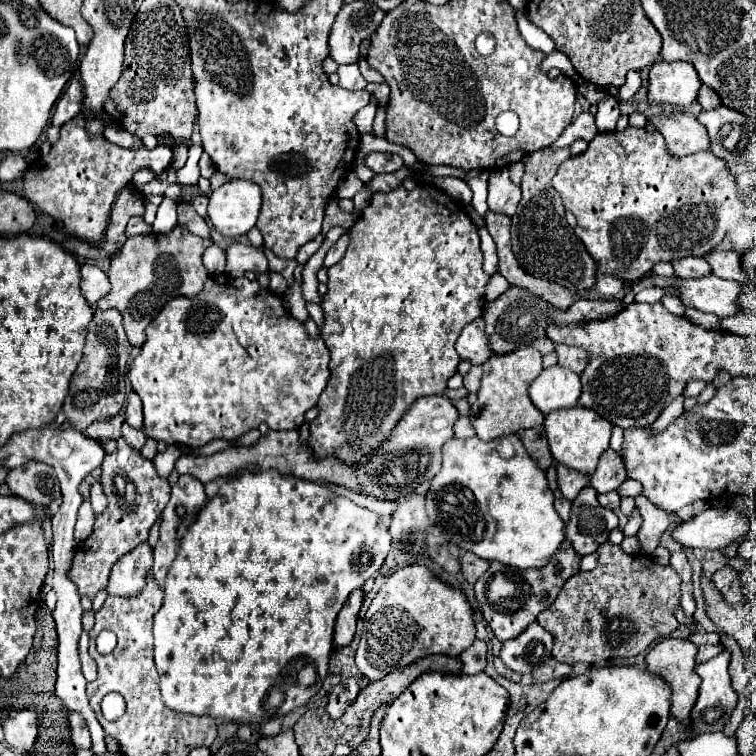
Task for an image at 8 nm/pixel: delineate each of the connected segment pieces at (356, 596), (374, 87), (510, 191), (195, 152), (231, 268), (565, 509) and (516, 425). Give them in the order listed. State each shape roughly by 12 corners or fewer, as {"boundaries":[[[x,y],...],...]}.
{"boundaries":[[[363,592],[347,598],[335,622],[335,650],[351,644]],[[367,84],[365,90],[377,100],[379,106],[387,106],[389,86]],[[507,168],[491,170],[489,210],[513,216],[521,188]],[[201,146],[189,148],[189,160],[177,170],[179,186],[197,186]],[[233,242],[225,250],[229,276],[267,270],[263,248]],[[557,490],[555,508],[569,522],[571,502]],[[521,346],[483,364],[471,424],[481,440],[541,426],[527,394],[541,352]]]}

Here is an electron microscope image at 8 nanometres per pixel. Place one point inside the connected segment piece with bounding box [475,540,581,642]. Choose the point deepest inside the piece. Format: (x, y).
(510, 598)

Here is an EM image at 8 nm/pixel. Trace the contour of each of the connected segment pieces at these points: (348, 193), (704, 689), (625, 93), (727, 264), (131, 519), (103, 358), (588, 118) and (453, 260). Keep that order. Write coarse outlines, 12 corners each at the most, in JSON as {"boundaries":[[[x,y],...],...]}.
{"boundaries":[[[355,172],[347,176],[337,186],[339,198],[353,198],[363,182],[357,180]],[[727,650],[697,666],[695,734],[719,732],[737,694]],[[629,72],[617,100],[629,100],[641,86],[639,72]],[[735,250],[709,252],[713,274],[741,284],[749,282],[749,274]],[[119,438],[105,454],[109,504],[77,544],[69,580],[107,588],[121,556],[147,542],[169,480]],[[97,308],[63,412],[73,430],[119,414],[133,346]],[[581,114],[553,142],[573,144],[579,138],[589,142],[597,134],[595,116]],[[375,192],[329,268],[309,446],[357,462],[443,394],[485,310],[477,226]]]}

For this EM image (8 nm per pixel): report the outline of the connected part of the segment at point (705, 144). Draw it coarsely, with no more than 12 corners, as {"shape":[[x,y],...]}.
{"shape":[[689,112],[655,114],[649,122],[681,158],[709,150],[705,126]]}

